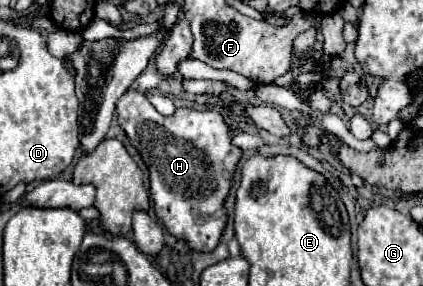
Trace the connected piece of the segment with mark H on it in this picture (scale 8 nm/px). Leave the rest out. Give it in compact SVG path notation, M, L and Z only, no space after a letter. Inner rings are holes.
M129 89L121 95L117 101L117 121L121 129L127 133L135 149L139 149L143 161L149 167L149 181L151 181L151 195L153 195L153 209L155 215L163 221L167 231L183 239L191 249L197 251L213 251L219 243L219 237L223 233L227 213L223 209L223 201L229 193L231 175L235 169L237 159L241 157L241 149L231 145L231 137L237 133L237 129L229 127L221 113L217 111L193 111L193 109L177 109L175 115L165 117L155 111L155 107L149 103L147 95Z

